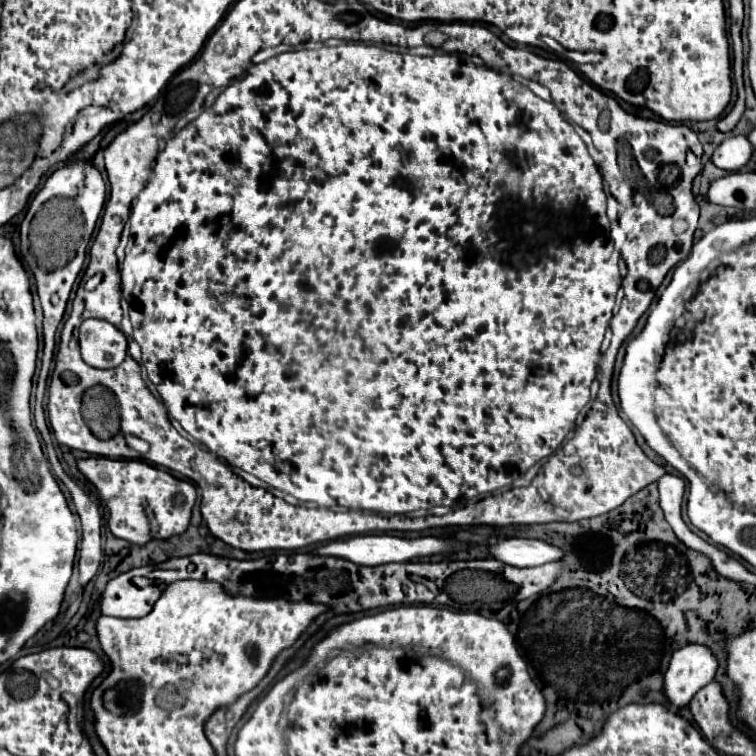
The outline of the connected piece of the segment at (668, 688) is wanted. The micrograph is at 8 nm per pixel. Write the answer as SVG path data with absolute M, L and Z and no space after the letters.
M686 645L678 649L664 675L664 693L672 707L682 709L706 687L718 669L716 657L704 645Z

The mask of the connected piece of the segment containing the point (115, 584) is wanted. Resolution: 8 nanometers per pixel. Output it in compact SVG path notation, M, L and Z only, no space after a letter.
M122 573L114 577L102 591L100 611L102 615L110 615L110 617L136 619L150 613L158 597L160 597L160 591L154 589L154 585L136 587L132 583L132 575Z

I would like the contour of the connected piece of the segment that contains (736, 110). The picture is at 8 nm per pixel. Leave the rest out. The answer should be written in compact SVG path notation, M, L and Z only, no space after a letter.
M740 91L738 101L736 101L736 105L732 107L732 111L730 111L730 113L726 113L724 117L720 117L720 119L718 119L718 129L720 129L722 133L732 131L732 129L734 129L734 125L738 123L738 119L742 117L742 113L744 113L744 95L742 95L742 91Z

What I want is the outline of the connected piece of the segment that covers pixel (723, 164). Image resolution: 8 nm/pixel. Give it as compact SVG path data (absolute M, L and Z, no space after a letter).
M738 135L738 137L730 137L726 141L722 141L714 153L712 153L712 163L724 171L736 171L742 169L750 157L752 157L752 145L746 139L746 135Z

